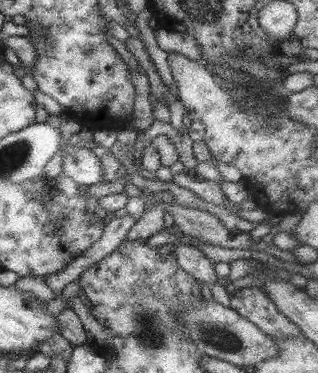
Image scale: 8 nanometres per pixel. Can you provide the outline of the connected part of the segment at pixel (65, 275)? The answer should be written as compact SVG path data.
M126 214L121 218L112 218L103 228L102 235L89 249L84 250L81 255L75 257L75 259L64 269L47 276L45 284L48 289L51 289L55 298L58 298L62 289L66 284L77 281L79 276L92 265L95 265L98 261L107 257L119 247L124 237L129 231L129 228L133 226L135 221Z

